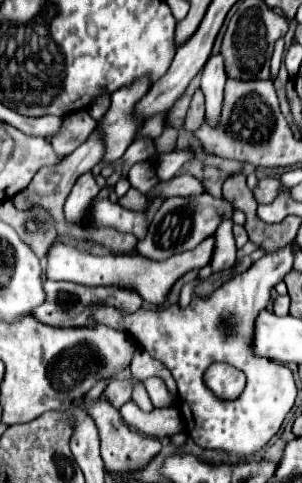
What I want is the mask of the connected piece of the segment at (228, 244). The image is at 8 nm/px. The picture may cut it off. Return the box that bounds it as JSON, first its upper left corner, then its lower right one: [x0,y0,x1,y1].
[209,218,237,274]

